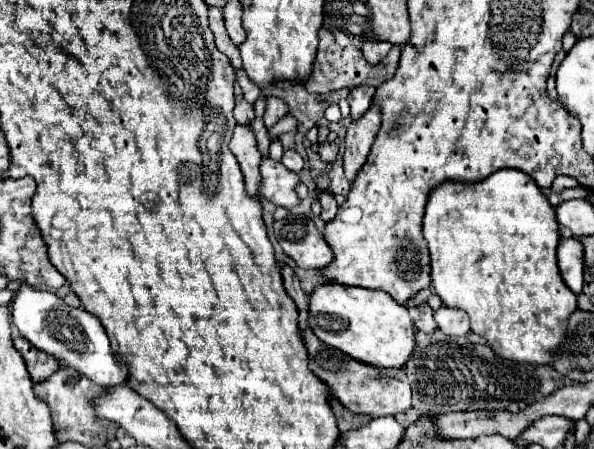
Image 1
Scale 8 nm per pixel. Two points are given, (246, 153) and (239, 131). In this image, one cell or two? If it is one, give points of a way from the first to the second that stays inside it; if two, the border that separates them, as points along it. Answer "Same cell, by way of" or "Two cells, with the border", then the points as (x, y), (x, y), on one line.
Same cell, by way of (243, 142)

